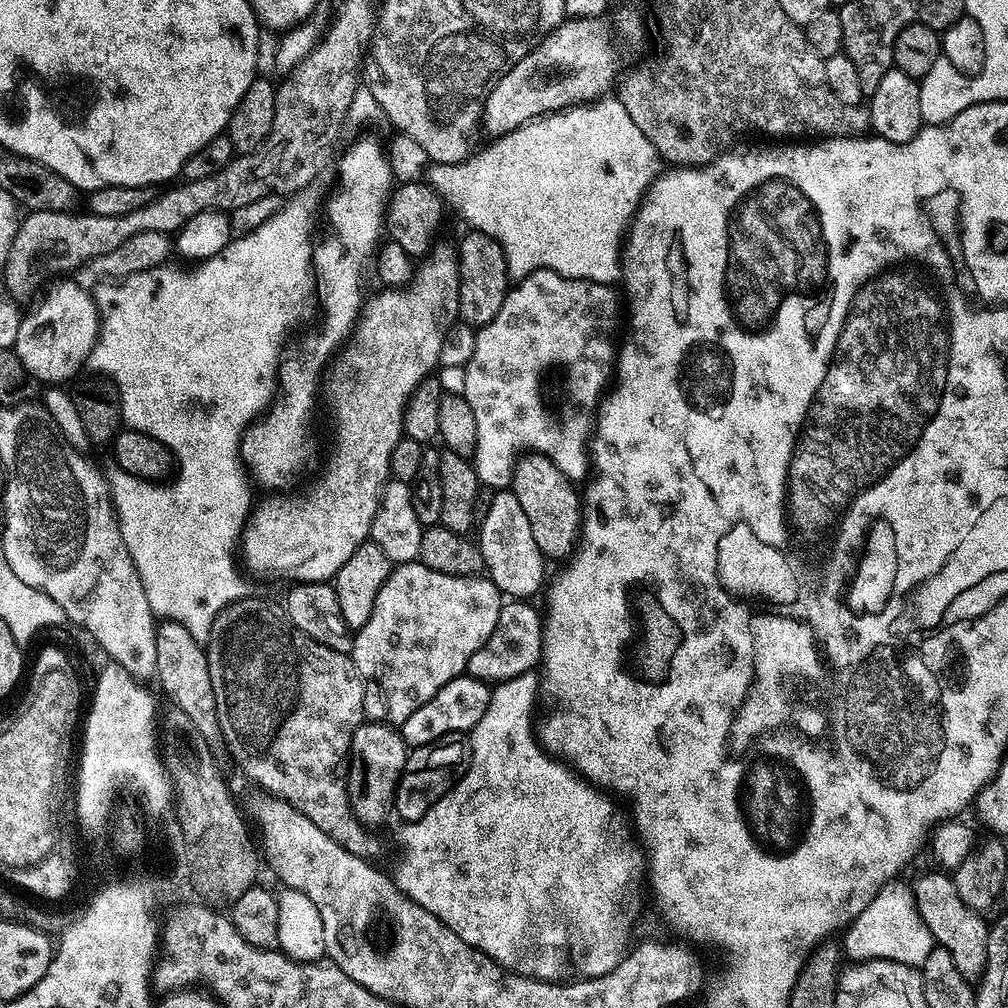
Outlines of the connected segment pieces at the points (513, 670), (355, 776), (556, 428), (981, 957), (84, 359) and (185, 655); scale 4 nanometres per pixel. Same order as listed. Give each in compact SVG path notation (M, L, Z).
M512 598L501 603L498 614L498 626L494 626L494 634L470 654L467 675L481 680L483 684L495 686L510 678L527 676L533 671L532 667L539 665L544 650L544 626L541 613L536 613L532 602L520 598Z
M365 722L354 730L352 739L352 751L348 761L348 801L352 807L352 815L360 819L360 823L365 826L380 824L394 812L396 803L396 787L400 781L400 775L404 769L405 762L408 761L409 747L400 737L399 731L390 724L377 724L375 722Z
M539 268L509 291L502 302L502 310L498 310L492 321L477 331L474 354L462 369L462 394L466 402L470 402L474 422L478 425L474 467L481 485L495 490L507 489L512 483L512 467L525 450L549 456L558 470L573 482L583 481L589 475L590 456L586 451L586 441L593 435L594 421L584 416L584 422L580 422L580 436L574 438L576 432L566 428L566 412L598 407L606 388L604 376L611 377L614 372L614 344L612 348L612 340L604 332L615 330L619 312L621 315L622 304L615 287L593 280L566 278Z
M941 873L928 874L914 884L917 908L930 930L933 941L950 952L954 966L958 973L962 974L962 978L969 982L979 981L987 962L989 921L981 913L970 910L970 906L966 906L959 897L951 877L947 873Z
M60 282L57 288L52 289L48 297L45 298L44 301L41 302L40 306L33 310L32 313L25 315L23 319L21 319L20 325L18 326L18 342L16 343L16 347L14 351L18 354L18 358L22 362L22 366L26 366L26 370L28 371L29 377L33 381L39 382L41 380L41 385L44 386L64 386L67 385L67 380L75 381L80 371L85 371L86 365L88 363L88 355L92 352L92 347L96 344L96 338L100 334L100 316L96 312L96 301L94 299L93 293L89 291L89 289L85 287L81 287L79 283L73 282L73 284L64 284L68 282Z
M173 620L163 621L156 629L156 649L158 662L156 663L155 679L160 680L166 695L174 701L175 707L181 708L202 734L202 738L211 746L221 743L220 723L215 708L214 686L210 682L208 669L208 653L205 645L199 644L182 626Z

